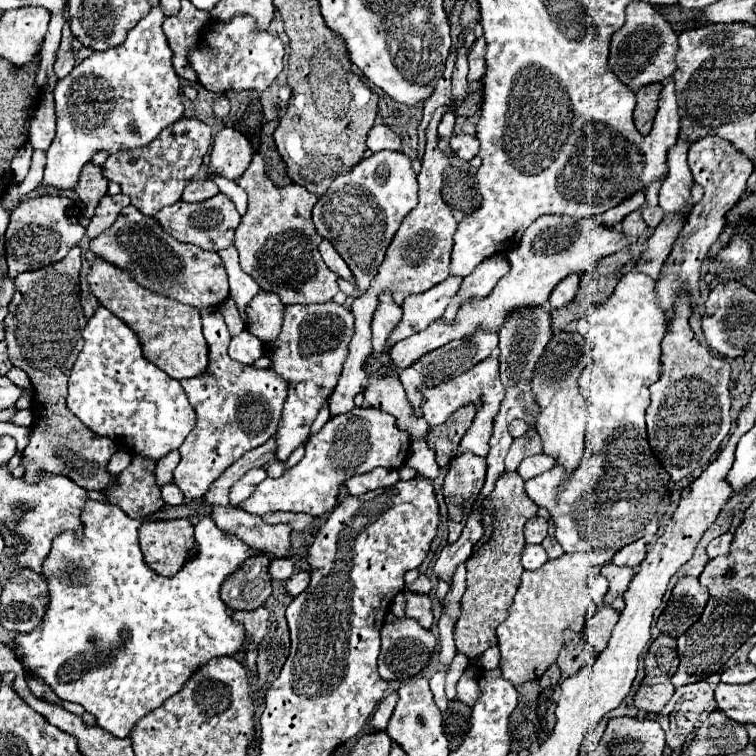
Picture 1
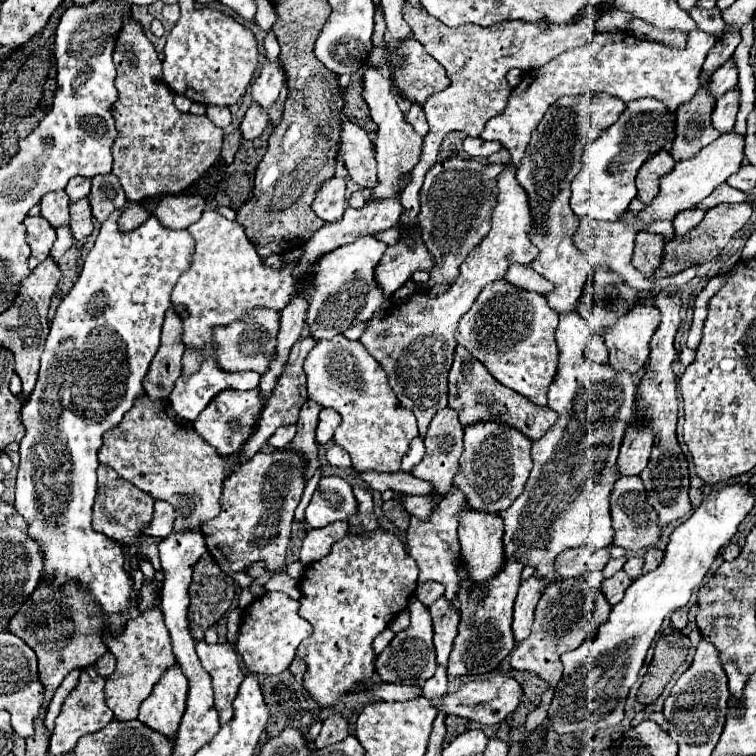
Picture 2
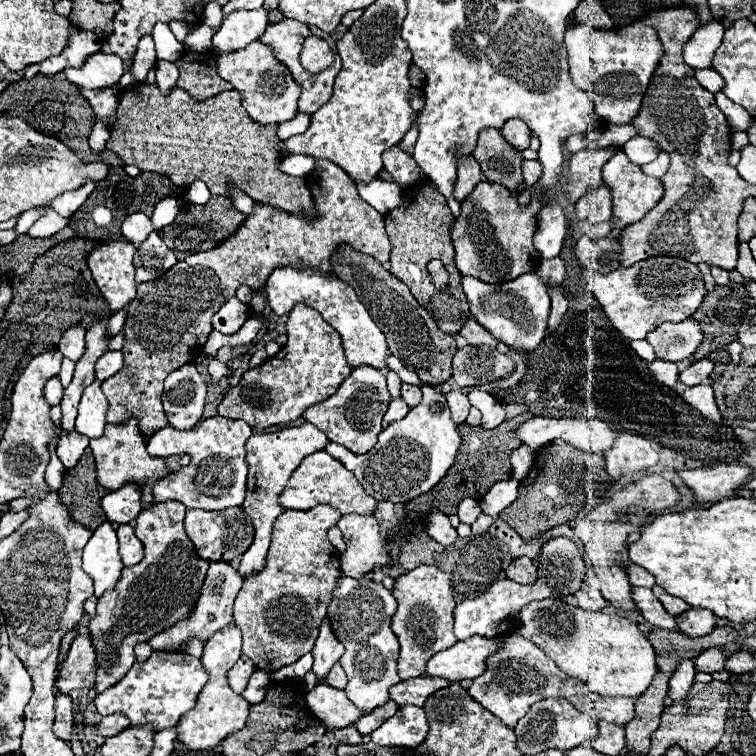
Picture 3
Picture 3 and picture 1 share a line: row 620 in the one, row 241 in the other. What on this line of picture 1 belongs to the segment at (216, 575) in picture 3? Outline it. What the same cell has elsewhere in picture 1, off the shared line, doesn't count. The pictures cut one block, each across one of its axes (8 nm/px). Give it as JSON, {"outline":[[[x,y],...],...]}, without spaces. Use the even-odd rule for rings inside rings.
{"outline":[[[216,194],[214,198],[210,198],[206,202],[198,202],[198,204],[186,204],[180,200],[172,206],[162,208],[154,216],[154,220],[162,226],[164,232],[168,232],[178,242],[186,242],[186,244],[194,244],[202,250],[218,252],[234,242],[234,230],[240,224],[240,214],[236,212],[232,200],[226,194]]]}

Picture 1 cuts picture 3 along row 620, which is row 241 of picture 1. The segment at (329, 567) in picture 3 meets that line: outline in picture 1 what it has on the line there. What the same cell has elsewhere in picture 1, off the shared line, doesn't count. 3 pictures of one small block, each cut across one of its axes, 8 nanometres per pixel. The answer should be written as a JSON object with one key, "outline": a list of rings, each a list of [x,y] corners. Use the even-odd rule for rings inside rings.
{"outline":[[[254,154],[248,170],[236,182],[248,194],[248,212],[236,230],[234,246],[238,250],[258,250],[256,280],[268,282],[268,290],[278,292],[284,304],[332,300],[338,292],[338,276],[324,264],[318,252],[322,238],[316,234],[310,214],[318,198],[298,184],[290,184],[286,188],[274,186],[264,170],[260,154]]]}

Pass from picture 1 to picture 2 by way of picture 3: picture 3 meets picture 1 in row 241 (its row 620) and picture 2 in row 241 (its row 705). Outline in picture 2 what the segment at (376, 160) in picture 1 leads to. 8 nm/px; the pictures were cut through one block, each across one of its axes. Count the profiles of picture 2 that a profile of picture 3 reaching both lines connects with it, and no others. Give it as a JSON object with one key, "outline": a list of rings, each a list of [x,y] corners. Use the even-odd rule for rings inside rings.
{"outline":[[[362,234],[352,244],[342,246],[322,258],[318,266],[314,266],[314,284],[316,290],[312,292],[312,308],[308,310],[308,326],[310,334],[316,340],[334,338],[348,328],[366,322],[380,310],[384,304],[392,302],[392,296],[382,294],[378,282],[374,278],[374,270],[386,252],[386,244],[376,238],[376,234]]]}

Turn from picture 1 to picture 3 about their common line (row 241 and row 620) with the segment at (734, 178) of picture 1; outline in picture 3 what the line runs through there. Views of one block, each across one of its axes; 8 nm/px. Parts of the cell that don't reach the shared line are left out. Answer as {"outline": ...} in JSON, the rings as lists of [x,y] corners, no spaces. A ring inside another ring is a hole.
{"outline":[[[692,608],[682,612],[682,616],[676,616],[678,628],[686,636],[706,636],[716,628],[716,618],[714,612],[704,610],[704,608]]]}

